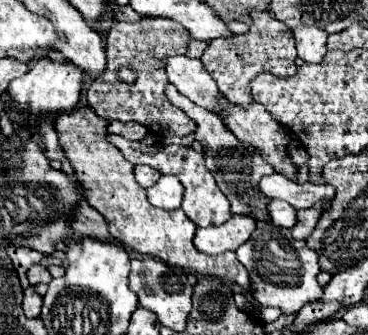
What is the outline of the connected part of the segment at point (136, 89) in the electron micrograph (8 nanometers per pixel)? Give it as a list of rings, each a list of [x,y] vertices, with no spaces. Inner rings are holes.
[[[143,17],[141,23],[125,23],[125,21],[117,23],[115,21],[109,35],[107,35],[107,45],[105,45],[107,69],[99,77],[99,81],[117,83],[119,67],[129,65],[137,75],[137,83],[131,85],[129,91],[109,91],[109,93],[105,93],[105,107],[109,109],[109,113],[101,113],[101,117],[111,119],[111,121],[113,119],[117,119],[117,121],[139,121],[149,129],[151,135],[157,135],[157,137],[191,135],[197,129],[195,121],[189,119],[179,107],[169,103],[169,99],[165,95],[165,87],[169,83],[167,73],[165,73],[165,59],[171,57],[171,55],[185,55],[189,41],[191,41],[189,31],[183,25],[179,25],[171,19]]]

